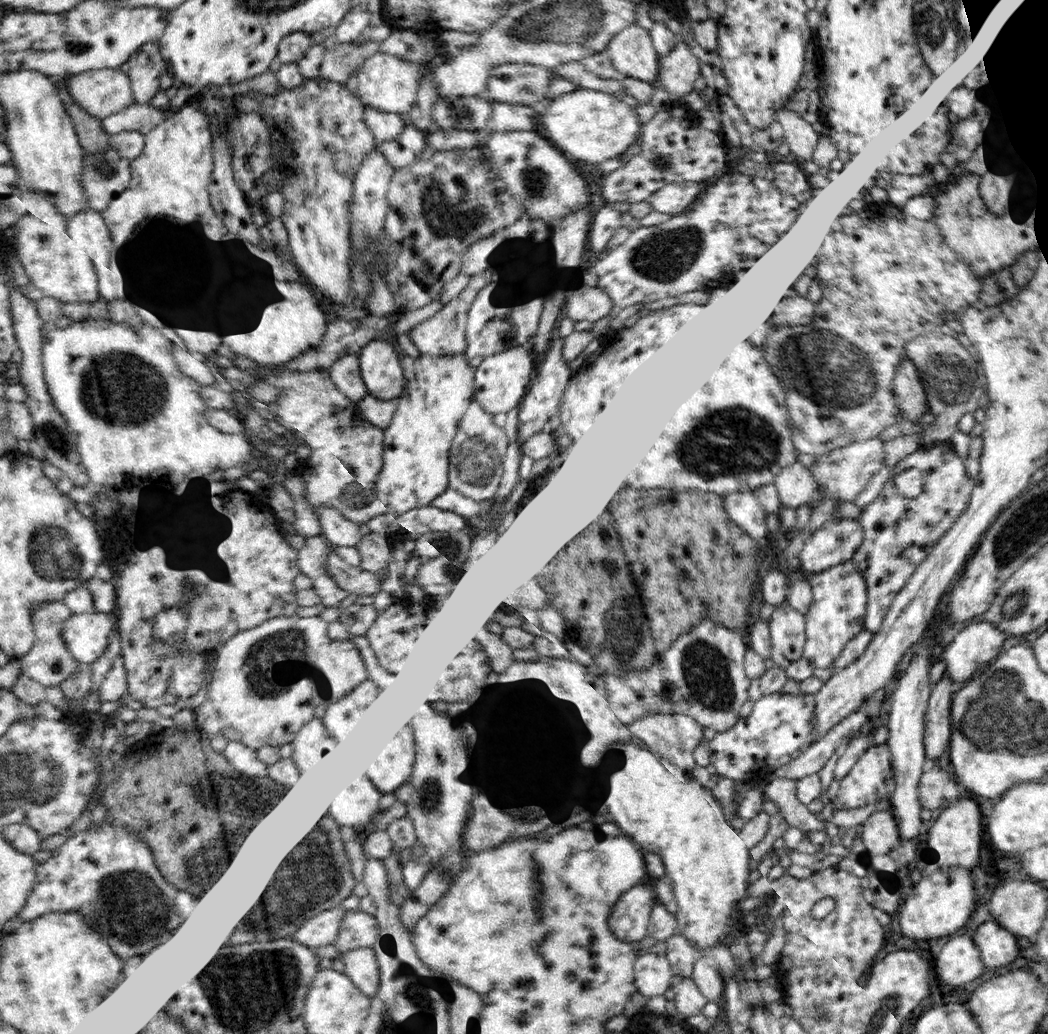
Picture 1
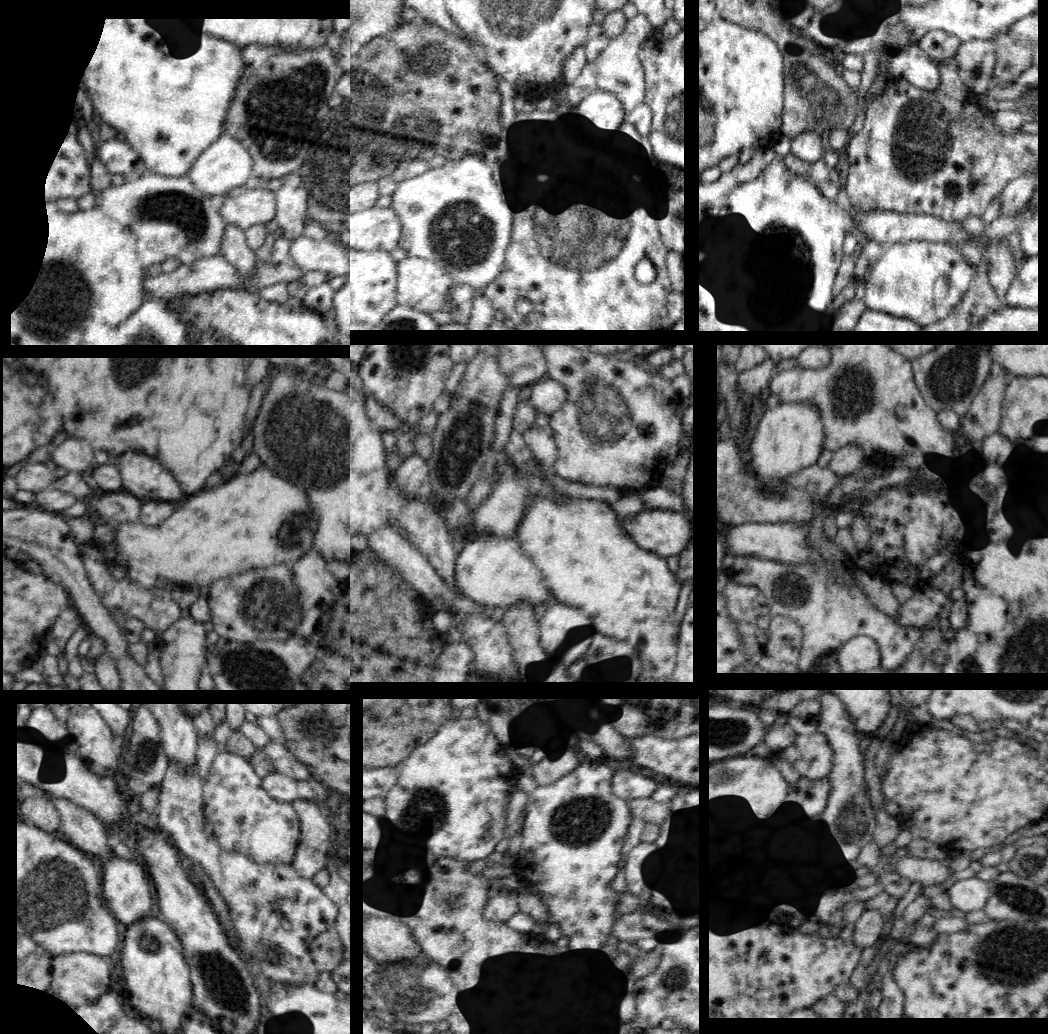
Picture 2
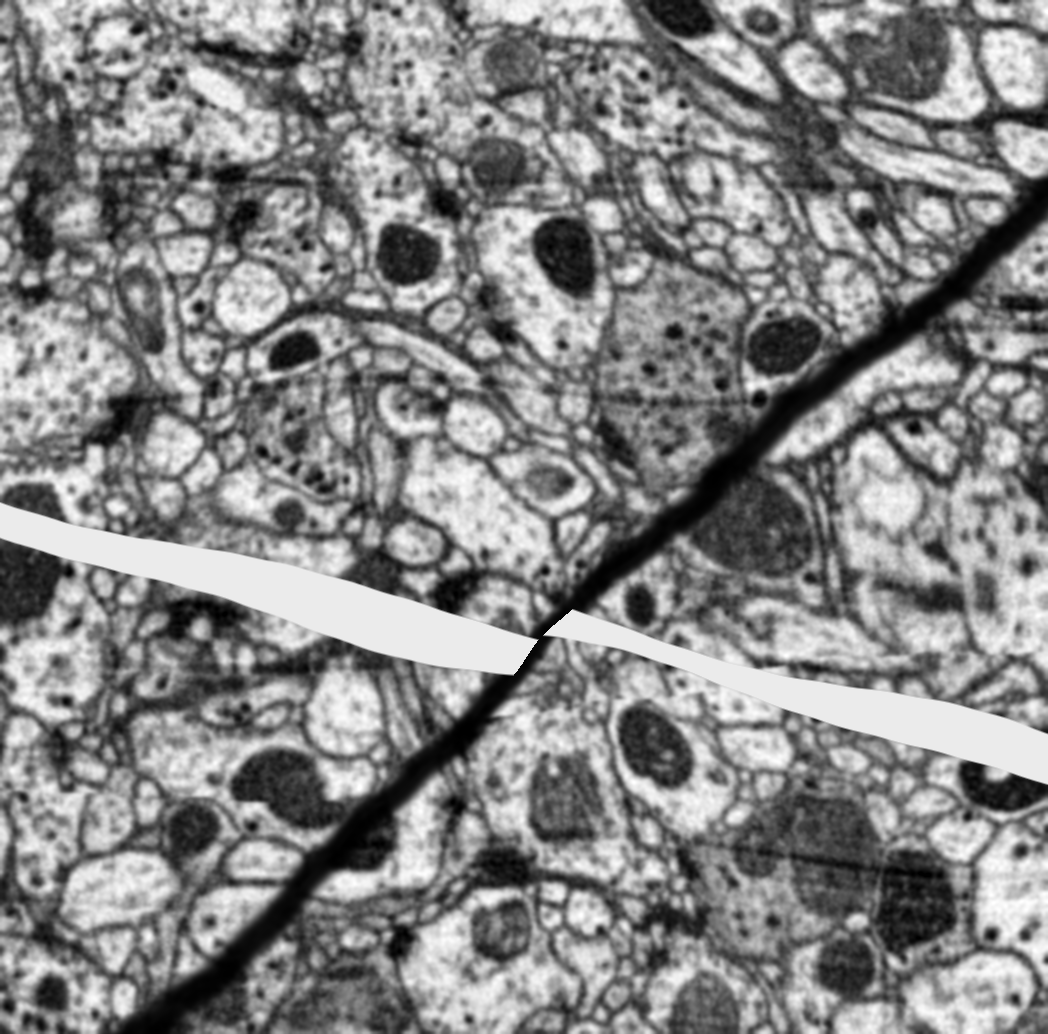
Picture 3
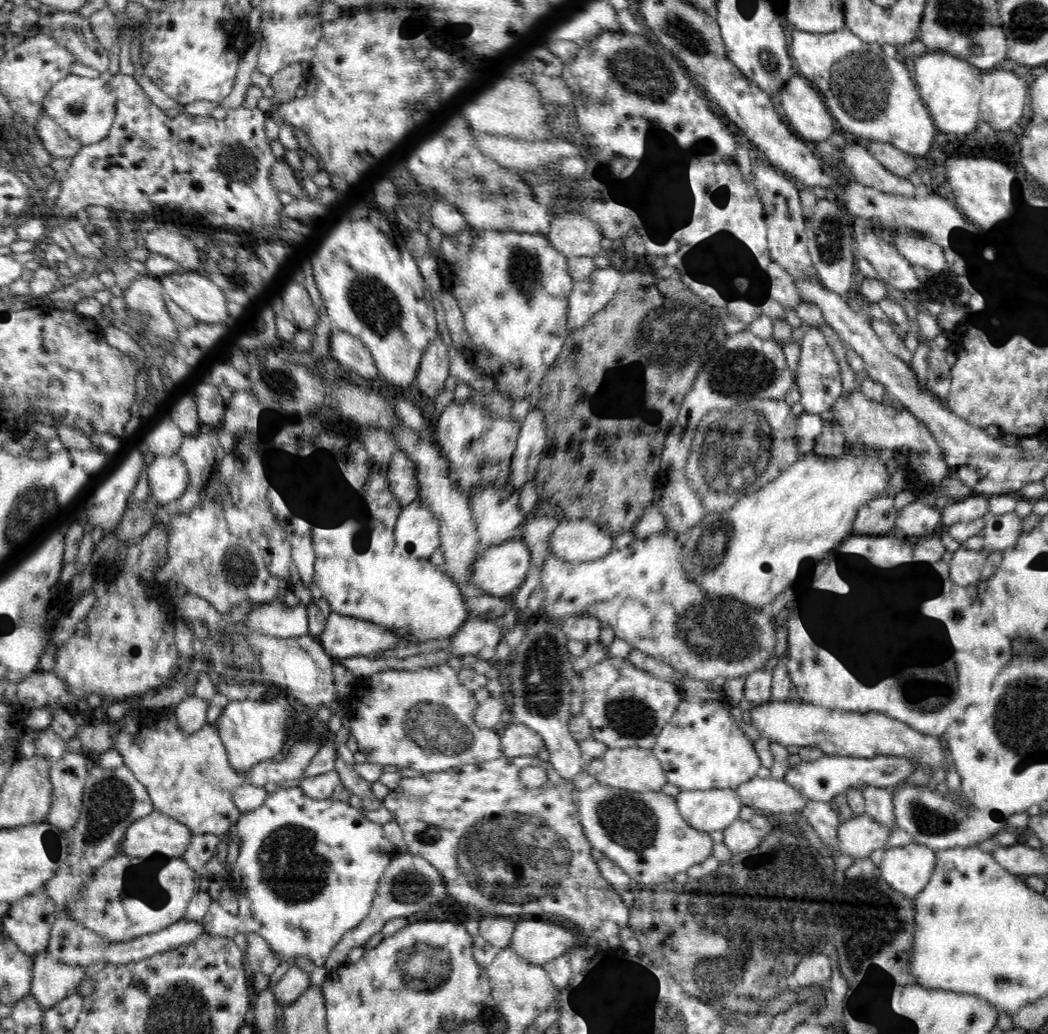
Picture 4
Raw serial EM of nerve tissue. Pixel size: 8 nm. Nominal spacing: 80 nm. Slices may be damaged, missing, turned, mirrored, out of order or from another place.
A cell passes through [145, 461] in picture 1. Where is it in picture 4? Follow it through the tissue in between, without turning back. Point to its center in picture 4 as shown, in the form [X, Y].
[309, 861]

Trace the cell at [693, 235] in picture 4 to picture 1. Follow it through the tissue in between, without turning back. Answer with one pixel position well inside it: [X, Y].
[836, 614]

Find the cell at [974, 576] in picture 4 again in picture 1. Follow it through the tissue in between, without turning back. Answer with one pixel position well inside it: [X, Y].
[653, 977]

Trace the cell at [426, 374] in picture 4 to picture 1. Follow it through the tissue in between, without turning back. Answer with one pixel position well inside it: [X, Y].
[583, 305]

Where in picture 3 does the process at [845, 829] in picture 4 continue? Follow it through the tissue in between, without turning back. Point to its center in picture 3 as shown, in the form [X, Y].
[928, 801]

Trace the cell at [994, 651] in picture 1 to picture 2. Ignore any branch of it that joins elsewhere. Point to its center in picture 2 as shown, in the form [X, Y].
[129, 896]

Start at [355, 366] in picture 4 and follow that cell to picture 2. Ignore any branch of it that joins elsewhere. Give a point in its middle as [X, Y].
[627, 784]

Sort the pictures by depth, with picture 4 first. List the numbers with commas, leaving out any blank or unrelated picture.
4, 2, 3, 1

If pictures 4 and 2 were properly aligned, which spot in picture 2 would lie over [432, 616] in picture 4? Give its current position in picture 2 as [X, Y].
[560, 532]

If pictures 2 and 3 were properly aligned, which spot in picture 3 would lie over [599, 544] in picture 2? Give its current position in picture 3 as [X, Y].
[475, 527]

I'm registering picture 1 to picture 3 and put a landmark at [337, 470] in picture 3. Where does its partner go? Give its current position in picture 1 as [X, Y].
[415, 279]

